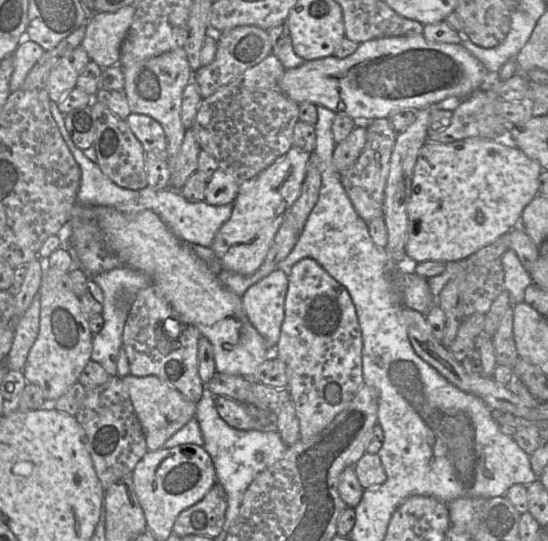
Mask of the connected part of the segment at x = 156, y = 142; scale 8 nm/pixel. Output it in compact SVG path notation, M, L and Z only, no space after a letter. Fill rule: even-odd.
M130 113L125 122L141 143L145 152L166 152L167 140L162 125L154 118L138 113Z

